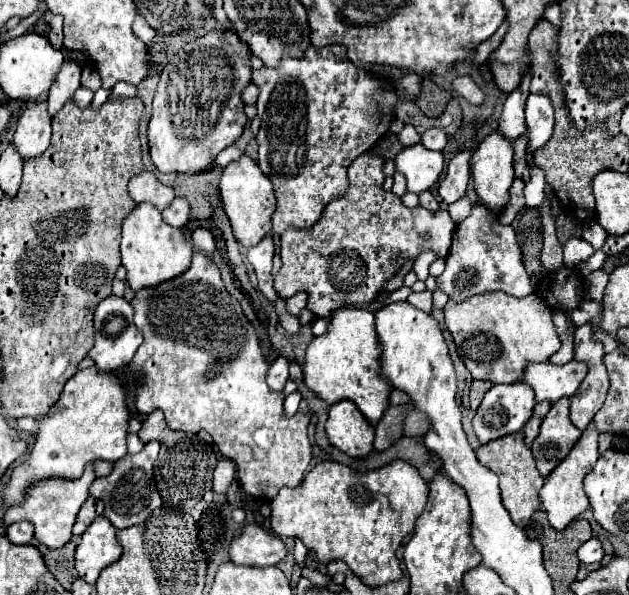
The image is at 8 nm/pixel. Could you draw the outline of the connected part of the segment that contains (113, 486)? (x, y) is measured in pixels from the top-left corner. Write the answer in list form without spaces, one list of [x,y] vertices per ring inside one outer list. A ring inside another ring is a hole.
[[[158,441],[146,443],[140,453],[122,457],[120,461],[116,461],[108,477],[94,479],[94,483],[90,485],[90,495],[104,501],[104,515],[112,521],[116,529],[142,525],[150,517],[150,513],[162,505],[162,497],[156,489],[154,475],[152,475],[152,465],[158,457],[158,449],[160,449]]]

